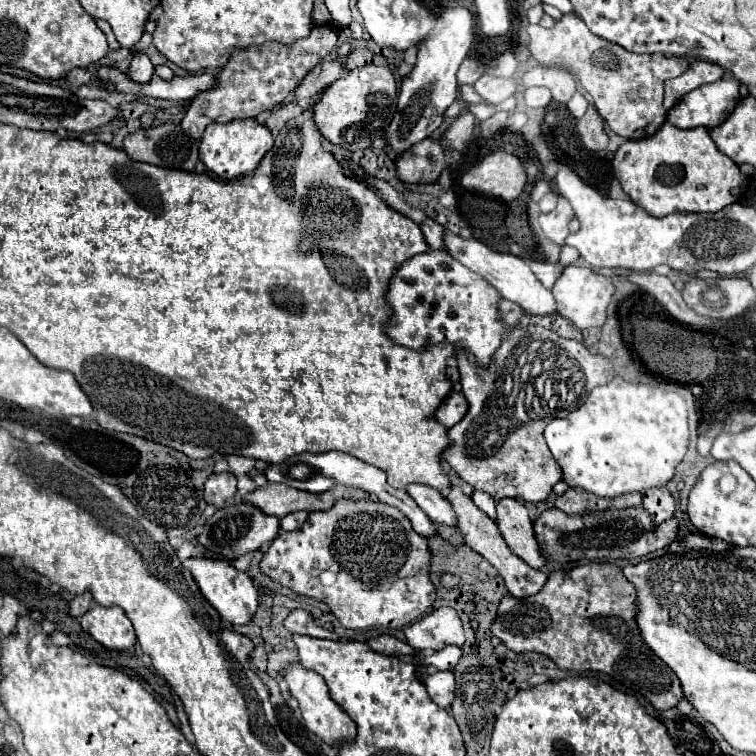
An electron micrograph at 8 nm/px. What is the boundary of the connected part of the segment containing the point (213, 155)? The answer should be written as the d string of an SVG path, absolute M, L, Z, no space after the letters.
M235 120L227 124L211 124L205 128L205 134L199 144L199 160L209 172L221 180L233 180L247 176L257 168L261 158L271 150L273 136L257 120Z

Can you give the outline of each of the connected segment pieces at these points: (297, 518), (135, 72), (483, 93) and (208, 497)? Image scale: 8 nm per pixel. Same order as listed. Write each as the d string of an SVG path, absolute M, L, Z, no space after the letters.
M291 512L287 516L283 516L279 522L281 522L281 528L283 530L297 530L307 518L307 512Z
M139 54L131 60L131 66L129 66L129 72L127 76L137 82L137 84L147 84L153 76L153 64L151 60L145 56L145 54Z
M483 74L475 82L477 94L487 102L507 100L509 96L517 94L517 88L519 88L517 78L497 78L497 76L491 76L491 74Z
M213 472L205 482L205 502L217 508L227 506L237 492L237 478L231 472Z

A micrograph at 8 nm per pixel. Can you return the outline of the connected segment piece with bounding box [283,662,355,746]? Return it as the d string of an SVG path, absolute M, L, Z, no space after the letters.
M295 662L295 664L289 664L283 668L283 678L289 686L291 696L299 702L299 708L301 708L307 728L311 732L315 732L323 742L327 742L331 746L337 746L335 740L355 738L355 722L351 722L351 718L347 718L347 714L343 714L343 710L339 710L339 706L331 700L327 684L323 682L323 678L319 674L315 674L309 668L303 668L299 662Z

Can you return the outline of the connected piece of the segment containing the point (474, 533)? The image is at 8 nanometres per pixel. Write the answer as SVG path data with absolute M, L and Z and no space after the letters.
M451 486L447 500L455 506L455 512L457 512L457 518L459 518L459 530L461 530L463 536L465 536L465 544L471 546L475 552L479 552L483 558L487 558L487 560L499 570L499 574L501 574L503 580L505 580L505 588L509 590L511 596L515 596L515 598L521 600L521 598L527 598L527 596L537 594L537 592L543 588L543 584L545 584L549 572L531 570L517 554L513 554L511 548L507 546L507 542L503 542L503 536L501 536L497 524L495 524L485 512L481 512L481 510L473 504L473 500L461 492L459 486Z

